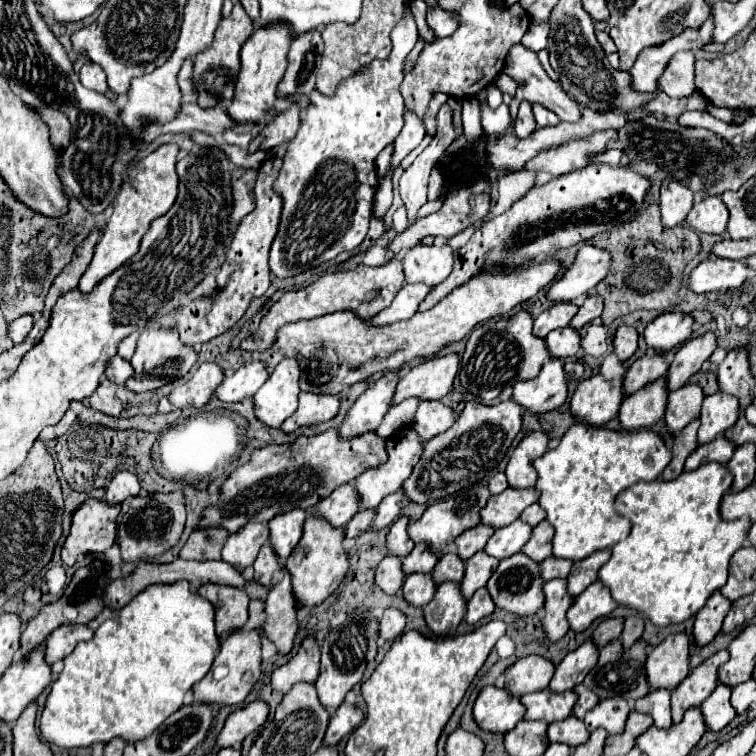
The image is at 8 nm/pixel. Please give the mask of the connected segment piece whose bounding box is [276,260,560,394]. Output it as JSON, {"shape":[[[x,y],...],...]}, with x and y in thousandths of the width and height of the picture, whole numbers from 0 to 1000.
{"shape":[[[722,344],[717,349],[706,347],[698,354],[688,354],[677,362],[635,362],[614,376],[614,381],[603,381],[574,407],[550,413],[542,423],[516,429],[513,434],[487,434],[487,426],[476,423],[466,413],[444,413],[413,423],[394,423],[370,434],[365,458],[370,458],[381,474],[394,476],[394,508],[399,519],[450,521],[452,513],[479,505],[492,495],[529,489],[548,474],[571,474],[587,458],[608,452],[614,444],[619,444],[627,431],[640,429],[648,421],[667,418],[685,402],[701,397],[706,389],[712,389],[714,381],[733,370],[738,357],[738,344]]]}

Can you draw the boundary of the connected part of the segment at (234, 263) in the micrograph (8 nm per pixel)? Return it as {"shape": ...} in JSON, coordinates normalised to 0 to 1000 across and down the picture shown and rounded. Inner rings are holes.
{"shape":[[[354,209],[344,225],[336,243],[336,265],[339,278],[328,283],[307,310],[307,320],[299,331],[299,344],[286,362],[288,389],[283,394],[262,394],[254,402],[235,407],[233,426],[225,431],[235,437],[238,450],[243,458],[259,458],[280,450],[288,442],[304,437],[328,410],[336,394],[344,394],[357,378],[357,360],[354,360],[354,328],[365,312],[365,296],[370,294],[370,259],[365,259],[357,249],[365,238],[365,228],[370,225],[370,209]]]}

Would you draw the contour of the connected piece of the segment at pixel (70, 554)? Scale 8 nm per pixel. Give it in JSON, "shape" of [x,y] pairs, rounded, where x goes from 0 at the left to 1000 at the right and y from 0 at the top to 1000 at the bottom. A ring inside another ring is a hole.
{"shape":[[[114,661],[95,683],[95,698],[82,720],[82,743],[95,749],[106,733],[138,733],[153,714],[153,685],[159,669]]]}

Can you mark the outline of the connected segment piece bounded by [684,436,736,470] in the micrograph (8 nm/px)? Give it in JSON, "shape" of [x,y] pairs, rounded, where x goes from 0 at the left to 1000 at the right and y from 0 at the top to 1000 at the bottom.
{"shape":[[[950,577],[944,579],[942,585],[937,587],[926,587],[910,606],[907,606],[907,622],[913,619],[923,619],[926,614],[931,611],[952,611],[952,614],[960,614],[968,601],[971,601],[971,587],[963,585],[958,577]]]}

